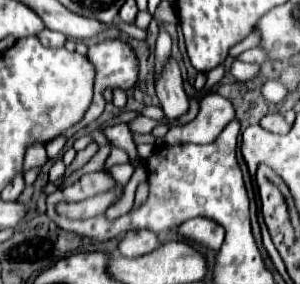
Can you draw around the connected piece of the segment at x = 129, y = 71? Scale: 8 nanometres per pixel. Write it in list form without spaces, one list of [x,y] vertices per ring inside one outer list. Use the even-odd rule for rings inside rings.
[[[104,39],[104,41],[98,41],[98,43],[94,43],[94,45],[88,47],[88,59],[96,65],[94,99],[92,99],[92,105],[88,107],[86,117],[82,117],[72,129],[68,129],[66,139],[72,137],[76,131],[80,131],[82,127],[86,127],[88,123],[92,123],[94,119],[100,117],[100,113],[104,111],[104,105],[106,105],[104,95],[102,95],[104,89],[124,89],[124,91],[128,91],[128,89],[134,87],[134,83],[138,81],[138,67],[140,67],[140,63],[138,63],[138,57],[136,57],[136,53],[132,51],[132,47],[130,47],[128,41],[122,41],[122,39]]]

